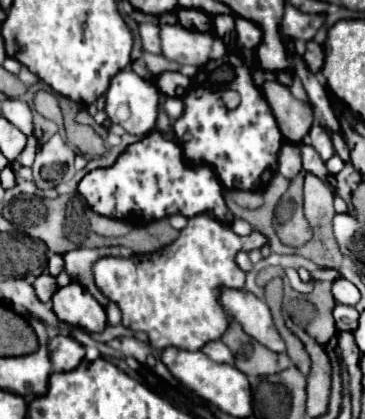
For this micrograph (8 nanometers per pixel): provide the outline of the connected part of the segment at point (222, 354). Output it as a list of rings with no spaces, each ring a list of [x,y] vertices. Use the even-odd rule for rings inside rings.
[[[210,341],[208,345],[204,345],[202,351],[216,363],[232,363],[234,361],[232,351],[222,341]]]

